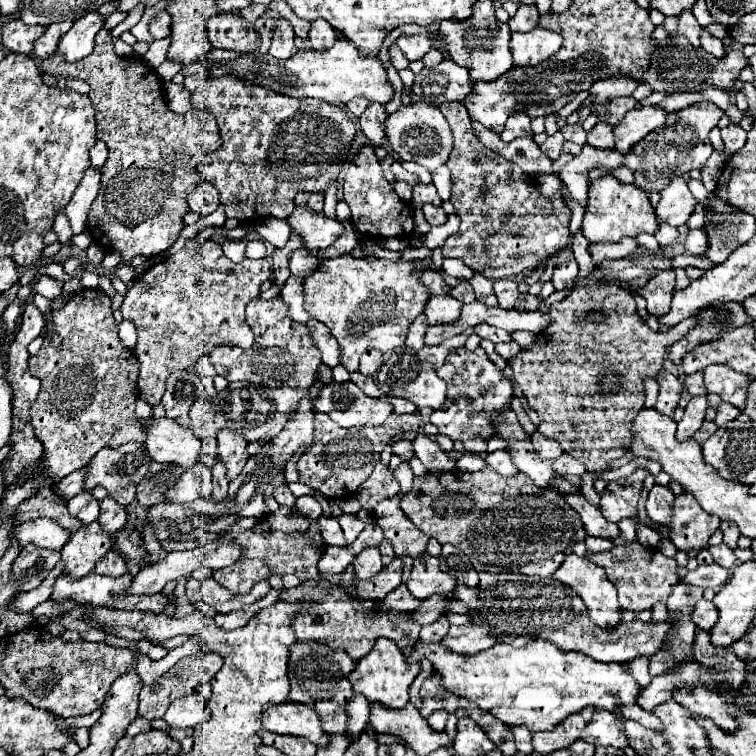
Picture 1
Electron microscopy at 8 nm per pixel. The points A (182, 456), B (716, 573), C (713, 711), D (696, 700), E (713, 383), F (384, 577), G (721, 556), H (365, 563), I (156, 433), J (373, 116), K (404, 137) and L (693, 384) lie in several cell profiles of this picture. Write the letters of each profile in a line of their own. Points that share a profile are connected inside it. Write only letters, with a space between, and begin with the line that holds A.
A I
B
C D
E
F
G
H
J
K
L

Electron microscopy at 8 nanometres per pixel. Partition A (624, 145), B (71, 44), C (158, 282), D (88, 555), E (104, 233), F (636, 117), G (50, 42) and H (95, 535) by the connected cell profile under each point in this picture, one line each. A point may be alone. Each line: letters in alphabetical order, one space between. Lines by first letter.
A F
B
C
D H
E
G

